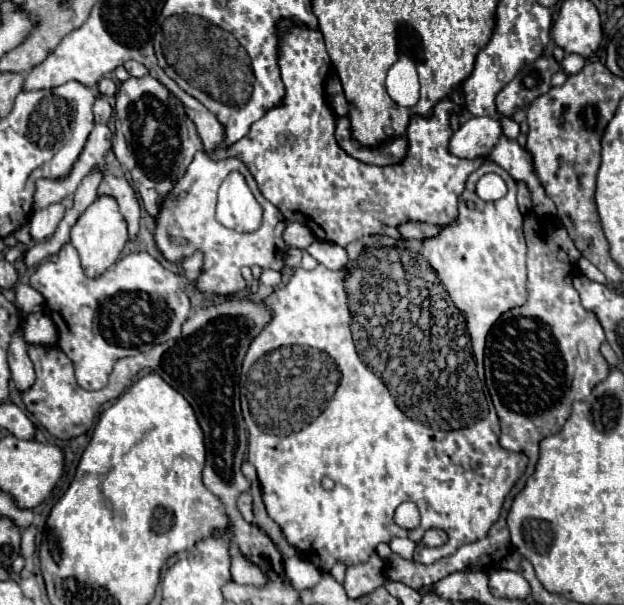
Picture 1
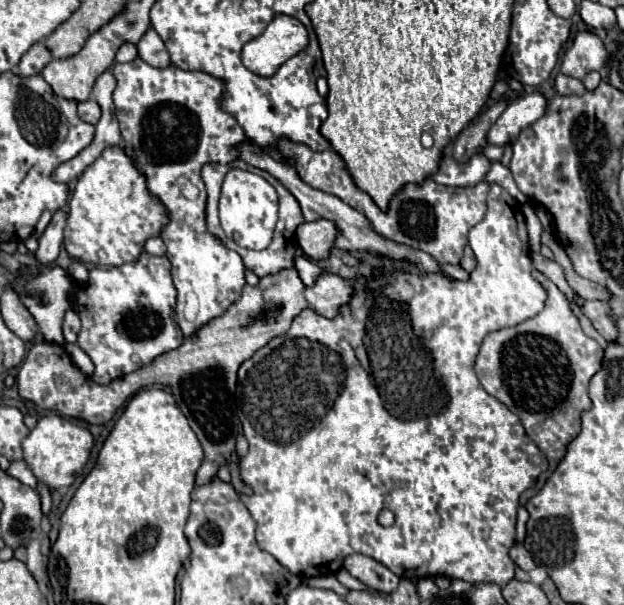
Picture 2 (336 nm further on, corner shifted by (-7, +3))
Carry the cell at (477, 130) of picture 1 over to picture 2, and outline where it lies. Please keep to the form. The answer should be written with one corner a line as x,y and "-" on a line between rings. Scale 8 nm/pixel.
537,90
515,98
505,108
505,112
497,118
497,122
491,126
491,130
487,134
487,142
497,144
497,146
509,144
511,140
515,140
519,136
519,132
523,128
527,128
529,124
539,120
545,114
545,108
547,108
547,100

